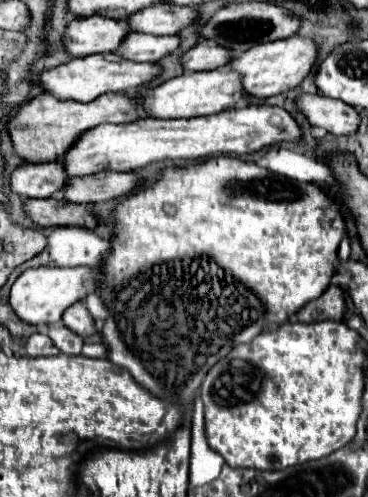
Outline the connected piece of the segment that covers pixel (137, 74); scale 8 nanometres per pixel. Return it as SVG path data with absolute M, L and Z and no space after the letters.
M92 54L86 58L74 58L68 64L60 64L56 68L40 72L36 78L36 86L44 92L56 96L58 100L78 100L90 102L106 92L130 92L138 86L154 80L158 76L156 64L134 64L130 60L122 60L114 54Z

